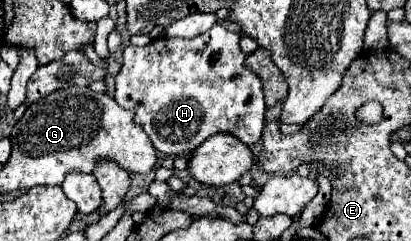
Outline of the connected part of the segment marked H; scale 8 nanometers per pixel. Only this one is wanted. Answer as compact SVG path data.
M220 23L192 39L158 37L144 47L128 45L124 49L124 65L116 77L114 99L120 107L136 113L136 123L144 127L154 147L170 157L196 149L216 133L230 133L244 145L260 141L264 127L264 93L258 77L244 67L246 55L240 51L240 35L224 29Z

